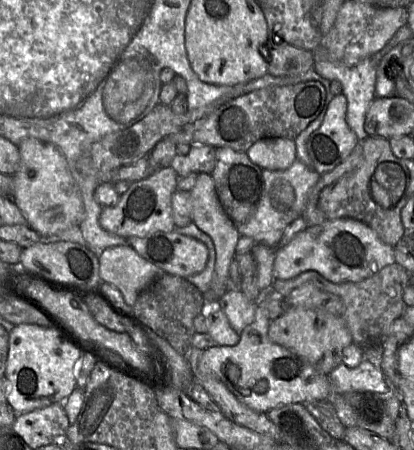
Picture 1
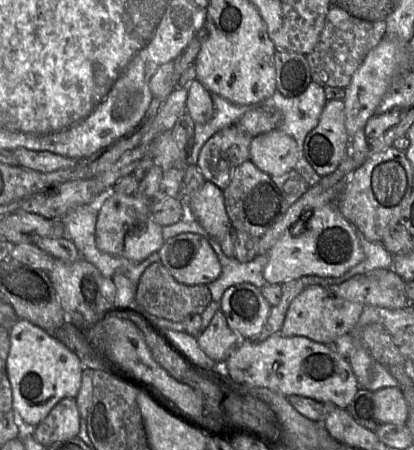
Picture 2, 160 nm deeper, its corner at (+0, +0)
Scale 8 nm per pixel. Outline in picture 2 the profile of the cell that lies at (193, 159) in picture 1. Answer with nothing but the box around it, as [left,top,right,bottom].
[196,124,252,189]

